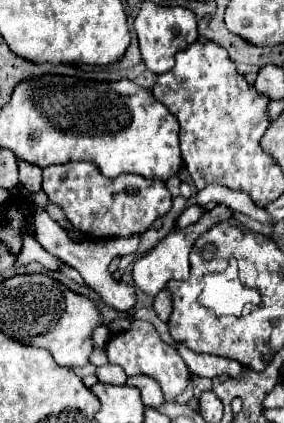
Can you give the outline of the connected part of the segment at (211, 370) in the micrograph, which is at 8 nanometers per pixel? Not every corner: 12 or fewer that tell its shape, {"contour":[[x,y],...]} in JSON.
{"contour":[[185,343],[175,349],[199,377],[241,377],[243,365],[215,355],[195,355]]}

